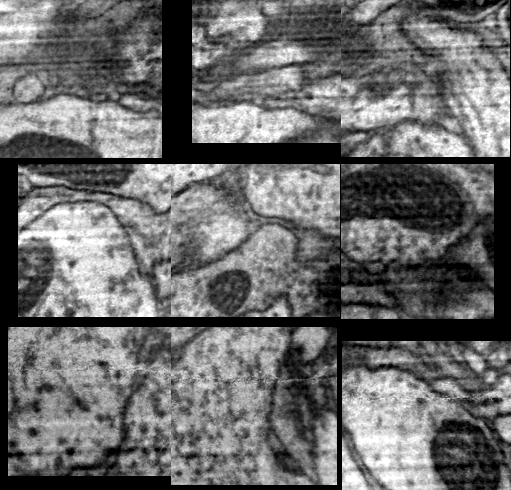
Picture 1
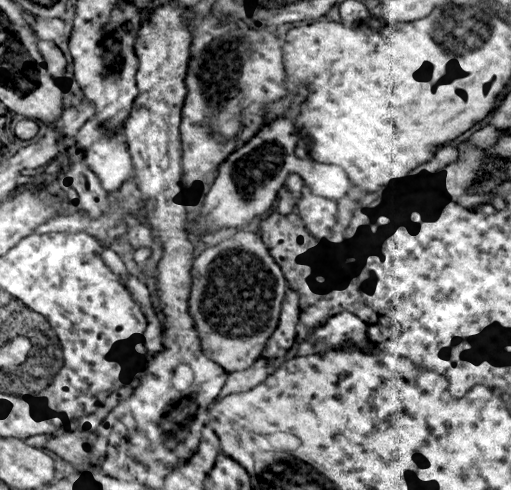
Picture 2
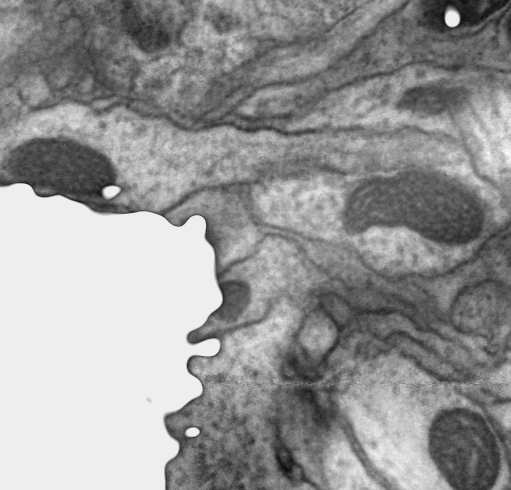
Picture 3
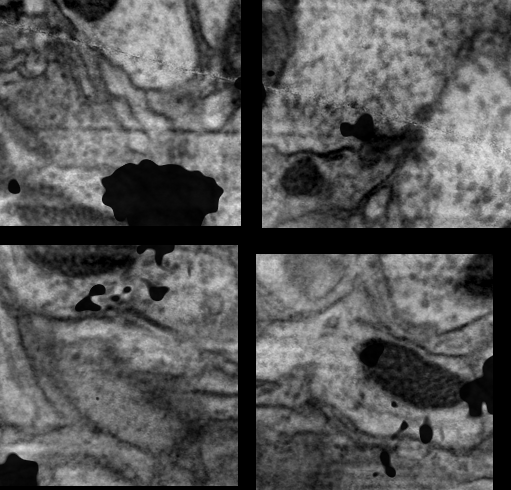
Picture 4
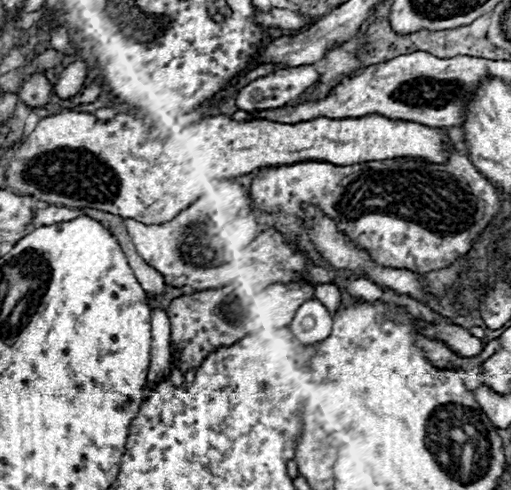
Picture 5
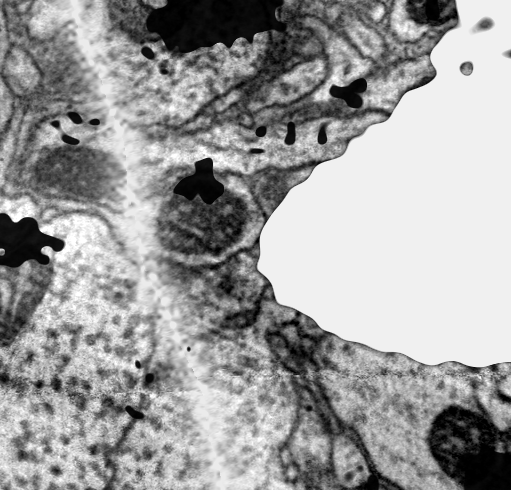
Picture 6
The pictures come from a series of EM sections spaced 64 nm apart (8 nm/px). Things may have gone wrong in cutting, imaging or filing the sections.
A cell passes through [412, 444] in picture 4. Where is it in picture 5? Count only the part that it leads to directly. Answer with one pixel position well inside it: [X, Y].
[36, 93]

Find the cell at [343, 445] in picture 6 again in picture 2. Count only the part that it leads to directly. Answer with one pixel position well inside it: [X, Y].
[485, 137]

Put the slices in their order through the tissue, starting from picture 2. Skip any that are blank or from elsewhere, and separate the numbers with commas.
2, 6, 5, 3, 1, 4

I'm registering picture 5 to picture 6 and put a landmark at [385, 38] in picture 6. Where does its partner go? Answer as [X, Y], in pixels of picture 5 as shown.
[382, 37]

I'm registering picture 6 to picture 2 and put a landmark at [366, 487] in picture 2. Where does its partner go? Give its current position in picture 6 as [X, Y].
[14, 359]

